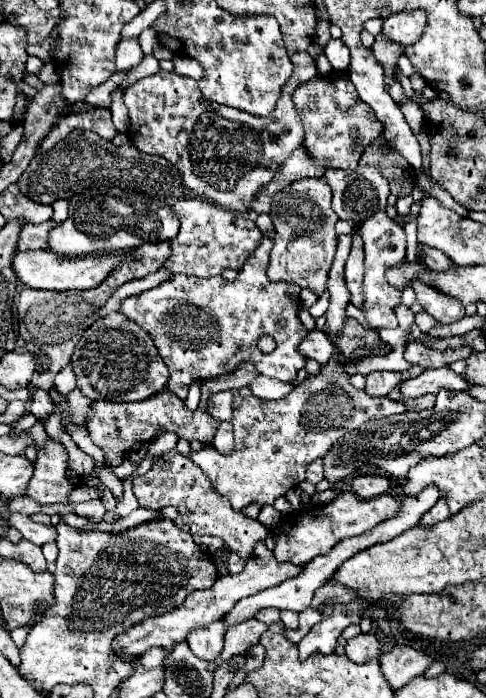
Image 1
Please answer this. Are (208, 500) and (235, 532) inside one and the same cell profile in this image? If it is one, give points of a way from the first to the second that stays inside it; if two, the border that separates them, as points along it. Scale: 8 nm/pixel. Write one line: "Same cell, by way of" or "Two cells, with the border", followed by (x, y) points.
Same cell, by way of (228, 514)

